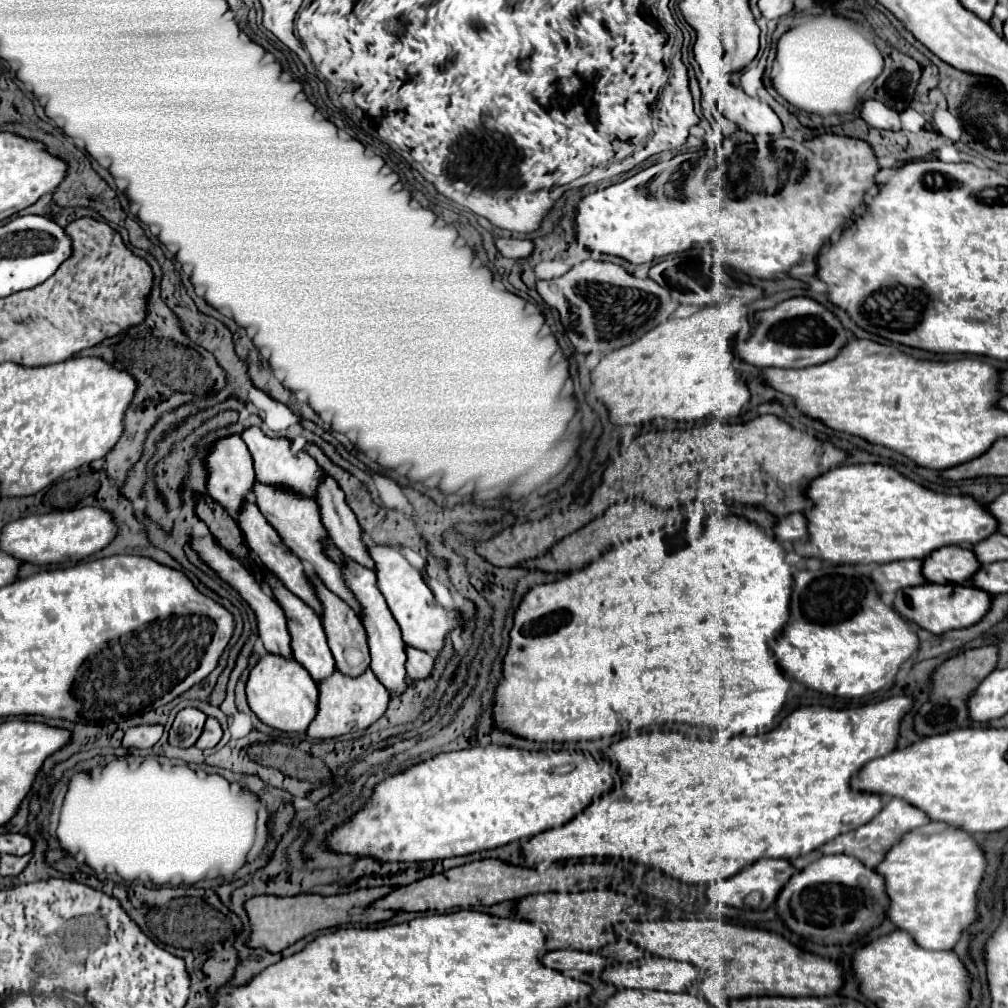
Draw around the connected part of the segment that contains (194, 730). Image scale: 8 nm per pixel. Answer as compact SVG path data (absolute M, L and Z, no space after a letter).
M192 707L182 709L168 731L168 743L176 747L192 747L202 733L204 721L206 715L200 709L192 709Z

